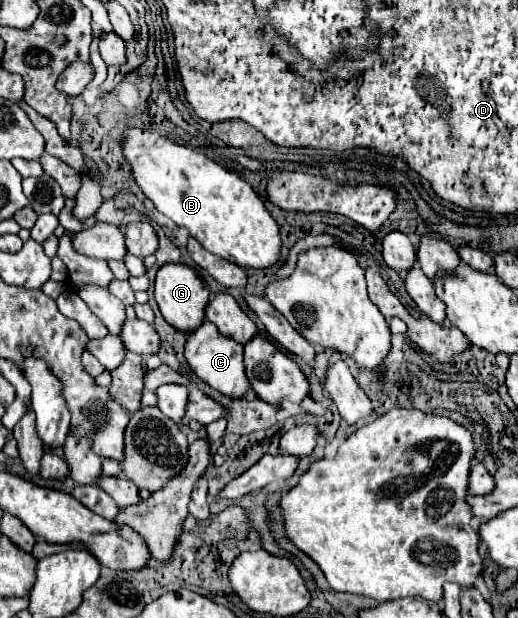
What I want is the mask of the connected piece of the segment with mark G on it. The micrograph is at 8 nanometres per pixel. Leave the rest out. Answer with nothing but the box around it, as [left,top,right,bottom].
[155,264,209,332]

